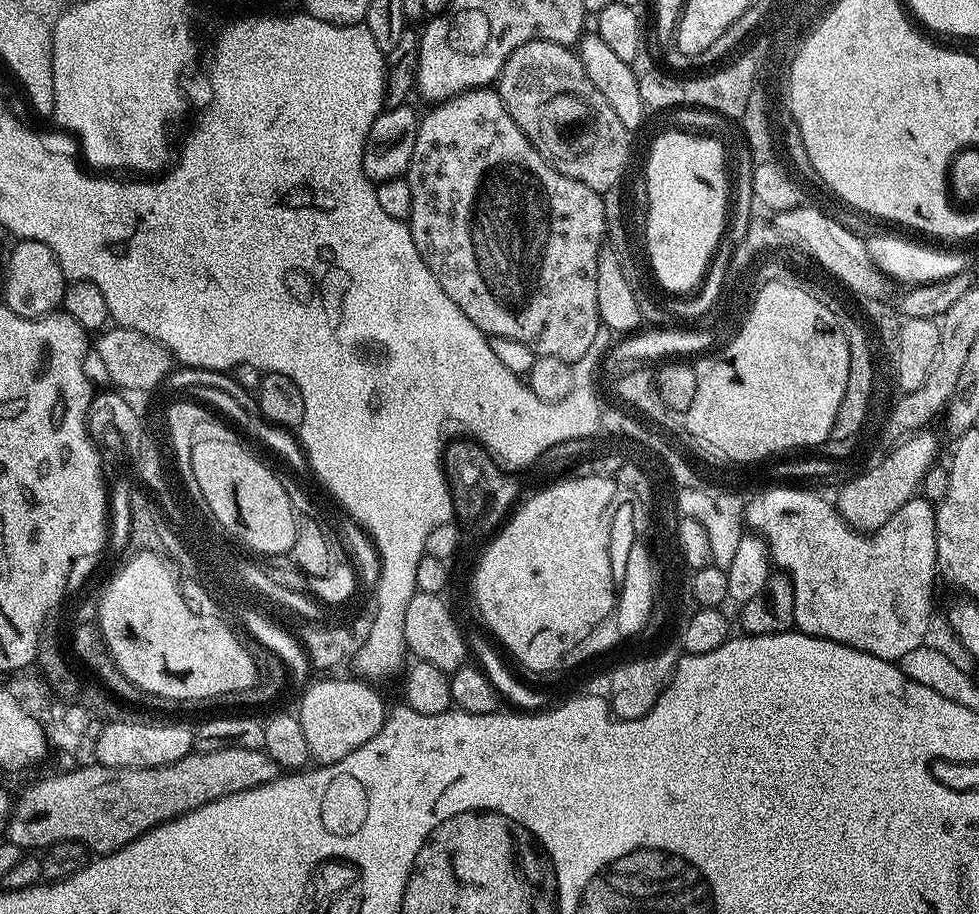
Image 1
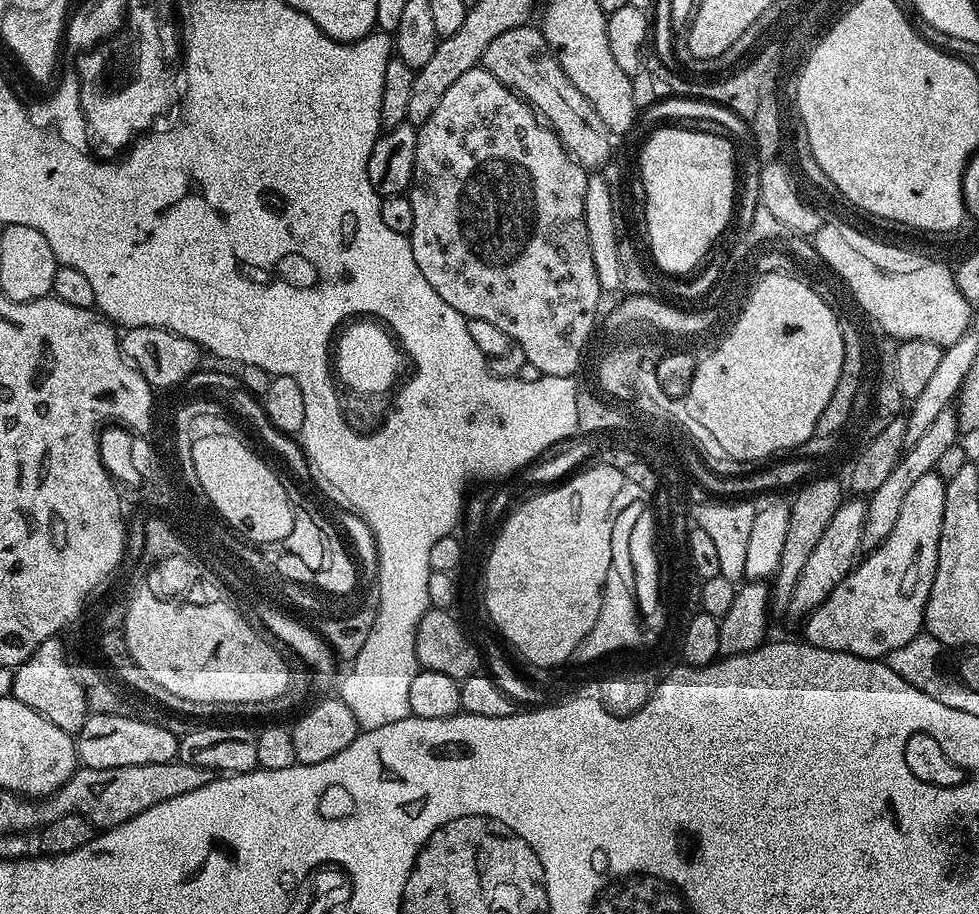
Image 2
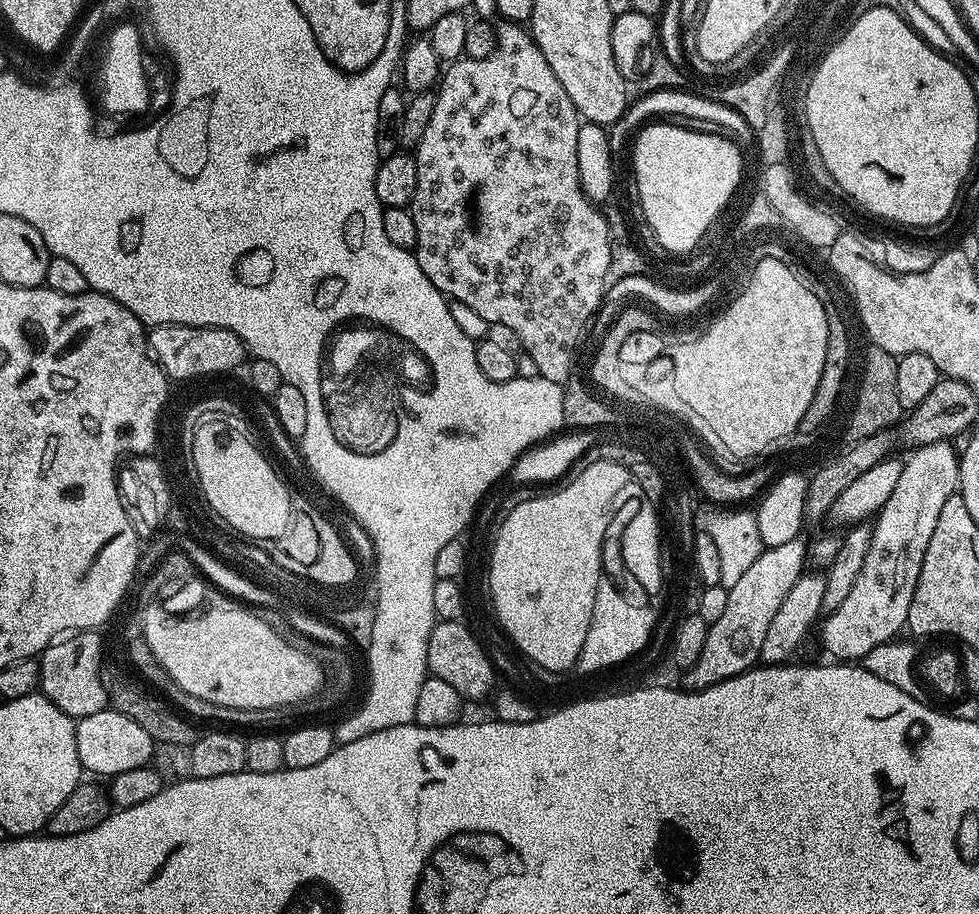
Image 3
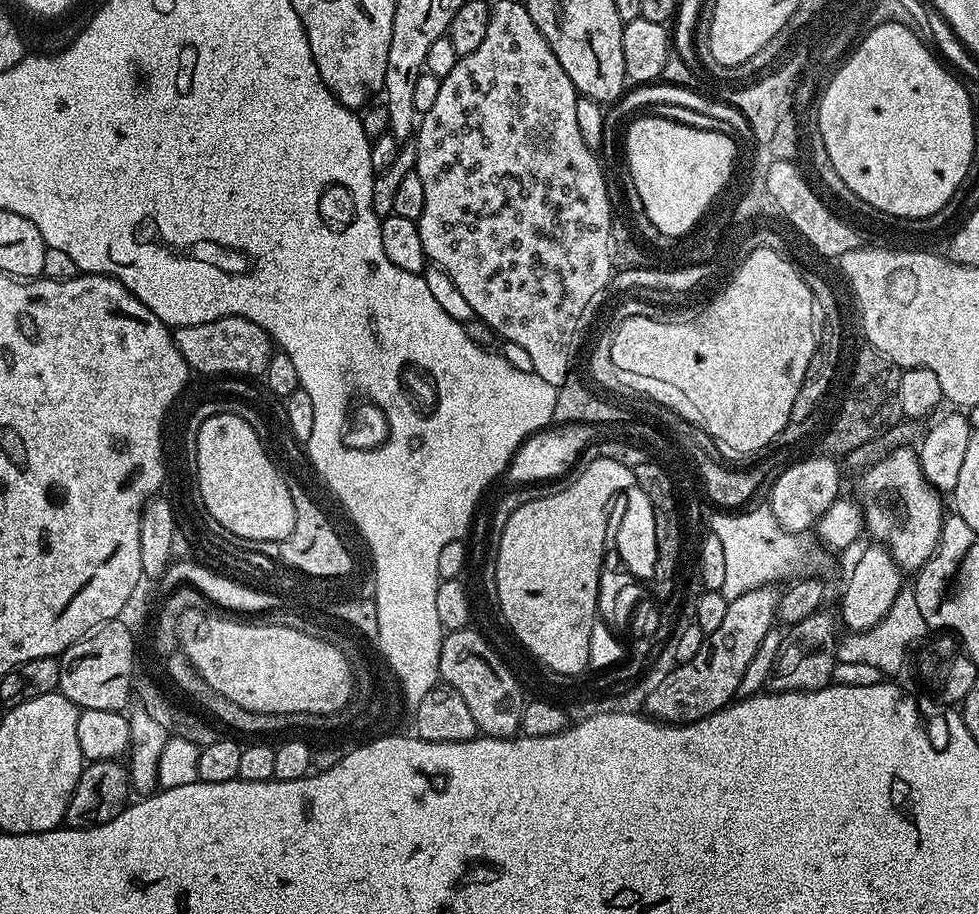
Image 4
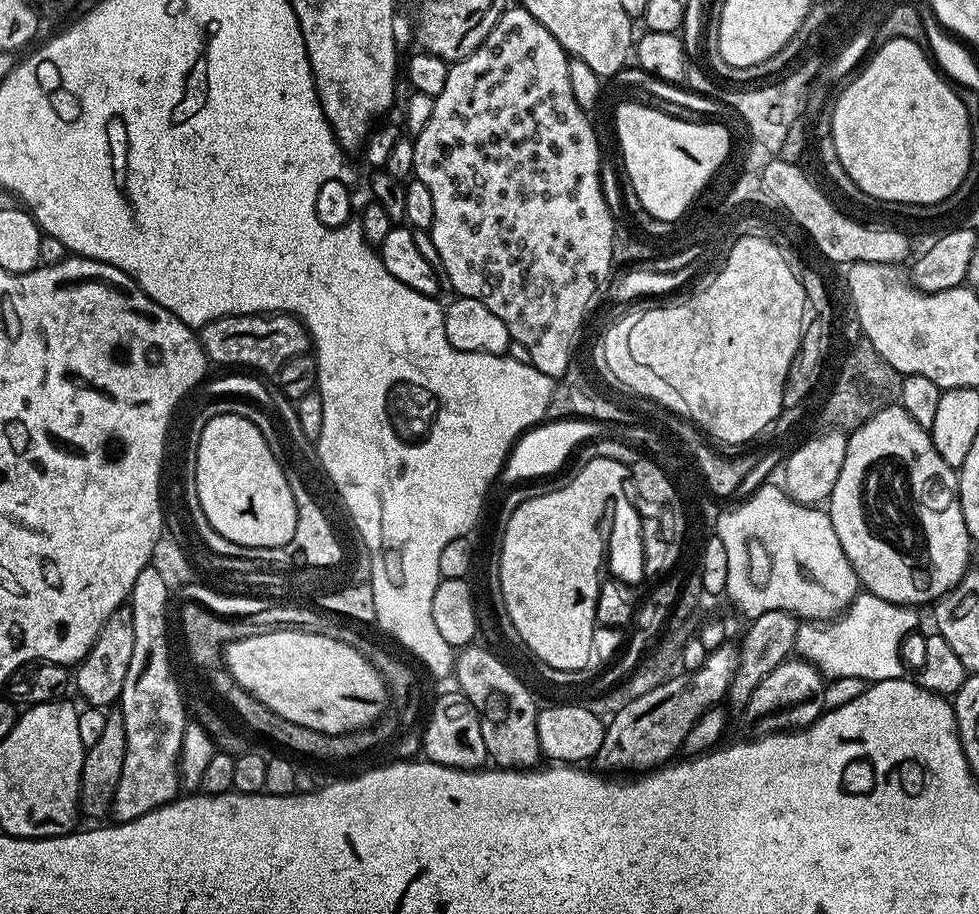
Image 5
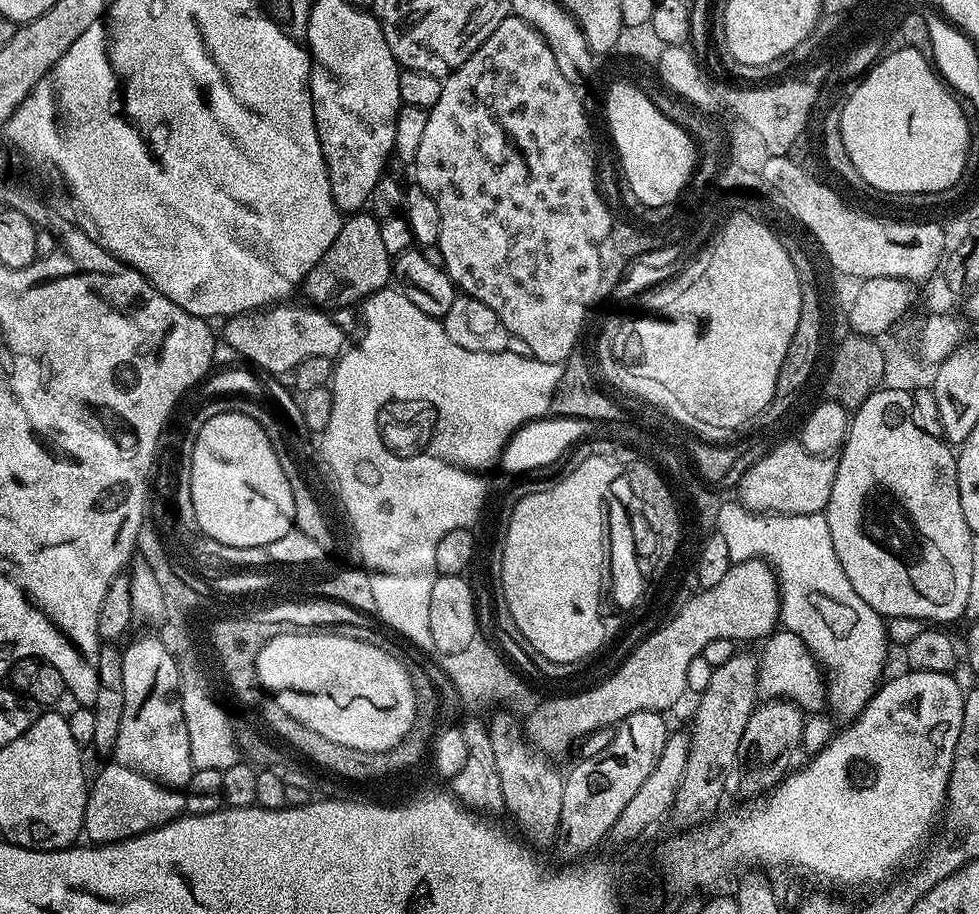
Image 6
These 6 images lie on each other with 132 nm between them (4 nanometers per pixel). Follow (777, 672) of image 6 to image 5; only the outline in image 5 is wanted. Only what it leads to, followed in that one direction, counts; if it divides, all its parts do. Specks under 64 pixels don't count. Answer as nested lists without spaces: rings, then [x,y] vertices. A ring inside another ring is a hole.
[[[861,591],[835,620],[799,623],[793,651],[818,672],[821,671],[825,675],[824,678],[828,680],[836,680],[838,677],[856,677],[862,678],[868,684],[899,680],[905,675],[901,654],[902,644],[918,624],[917,612],[919,612],[917,609],[909,605],[886,602],[872,592]]]

